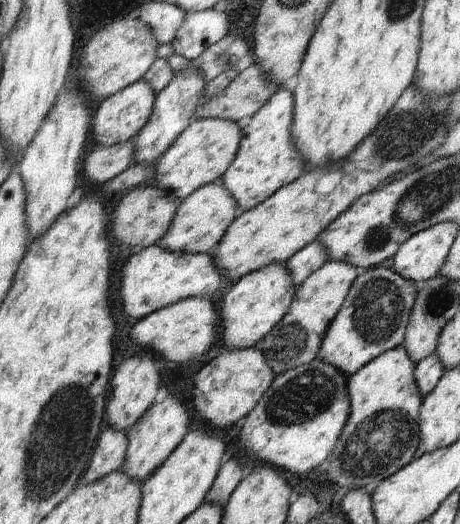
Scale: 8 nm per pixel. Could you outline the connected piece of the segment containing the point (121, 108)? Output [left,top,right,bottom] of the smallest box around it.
[91,79,156,147]

